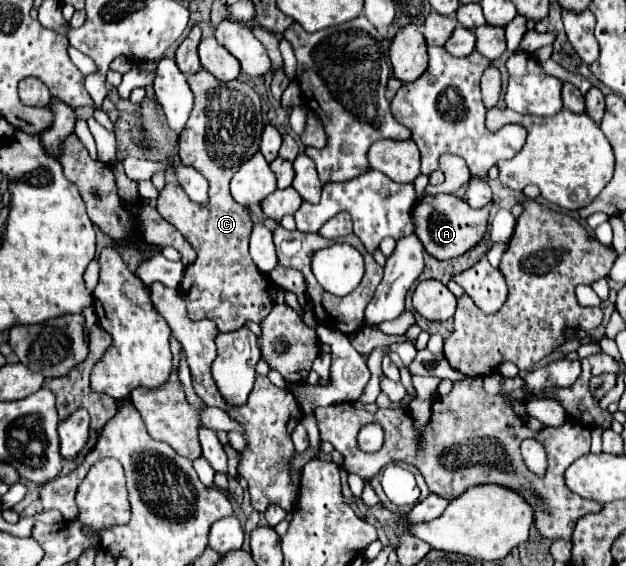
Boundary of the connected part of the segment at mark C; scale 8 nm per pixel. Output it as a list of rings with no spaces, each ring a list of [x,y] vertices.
[[[204,69],[188,75],[188,85],[196,103],[186,125],[186,135],[178,141],[180,159],[182,165],[192,165],[208,179],[210,205],[198,207],[178,183],[169,183],[160,192],[156,209],[198,253],[196,263],[186,267],[186,275],[178,287],[178,293],[186,303],[188,319],[210,319],[216,323],[218,331],[226,333],[236,331],[248,321],[262,323],[272,309],[272,299],[266,293],[270,281],[258,271],[248,253],[248,239],[254,223],[250,213],[242,205],[234,203],[228,187],[234,171],[238,171],[238,167],[260,147],[260,135],[264,129],[260,95],[246,81],[234,79],[222,83]]]

